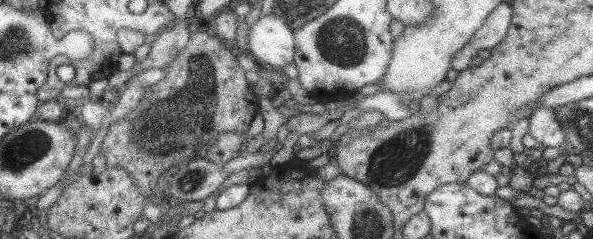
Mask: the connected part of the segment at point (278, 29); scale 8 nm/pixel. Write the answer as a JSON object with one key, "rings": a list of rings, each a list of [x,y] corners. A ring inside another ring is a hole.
{"rings":[[[260,16],[249,28],[248,49],[257,63],[280,71],[295,62],[295,30],[283,17]]]}

